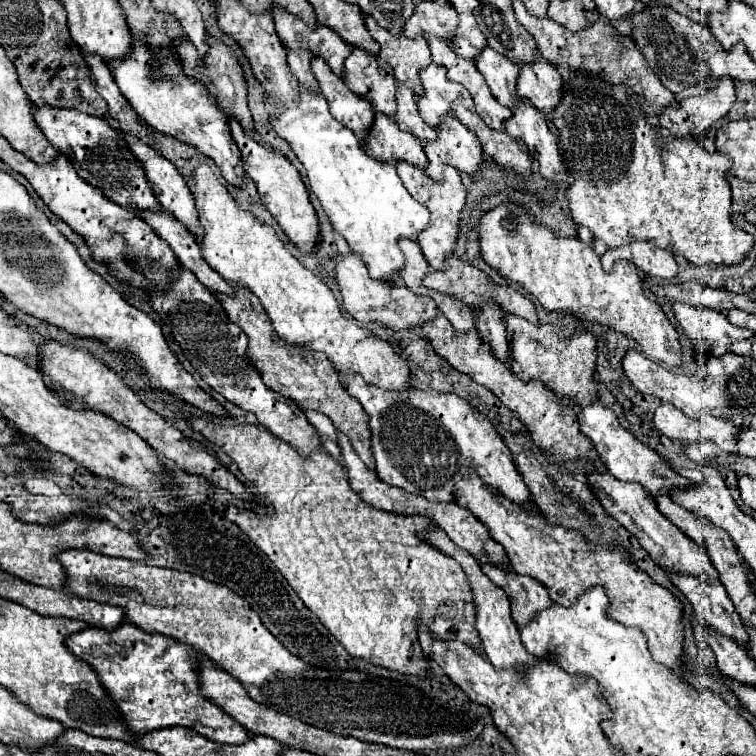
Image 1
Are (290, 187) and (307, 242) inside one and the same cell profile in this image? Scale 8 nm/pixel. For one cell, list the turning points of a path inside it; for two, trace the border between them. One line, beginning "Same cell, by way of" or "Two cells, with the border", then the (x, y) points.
Same cell, by way of (290, 222)

